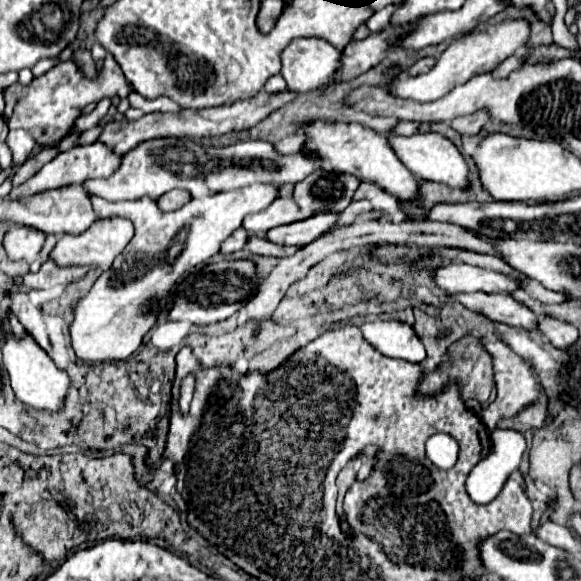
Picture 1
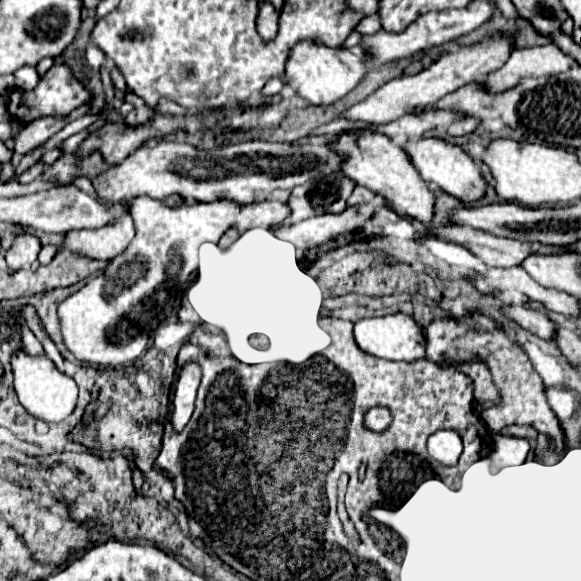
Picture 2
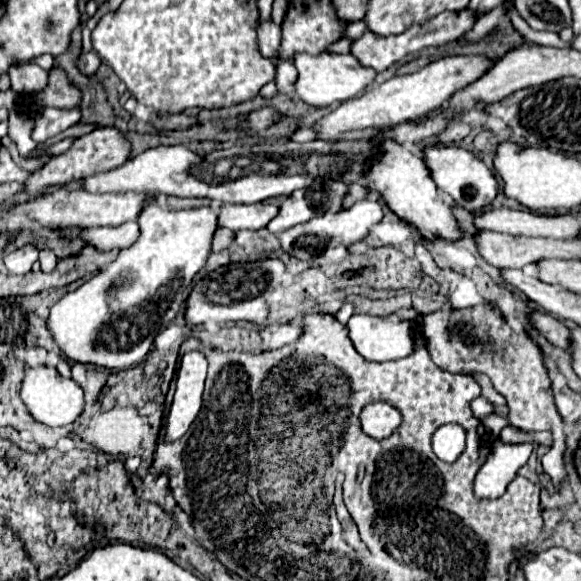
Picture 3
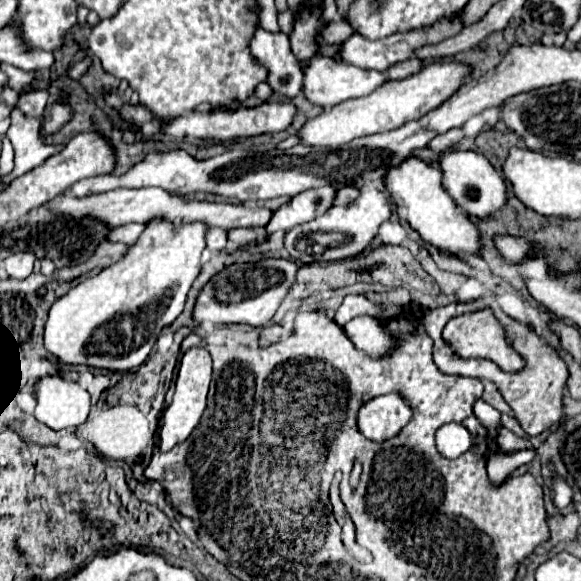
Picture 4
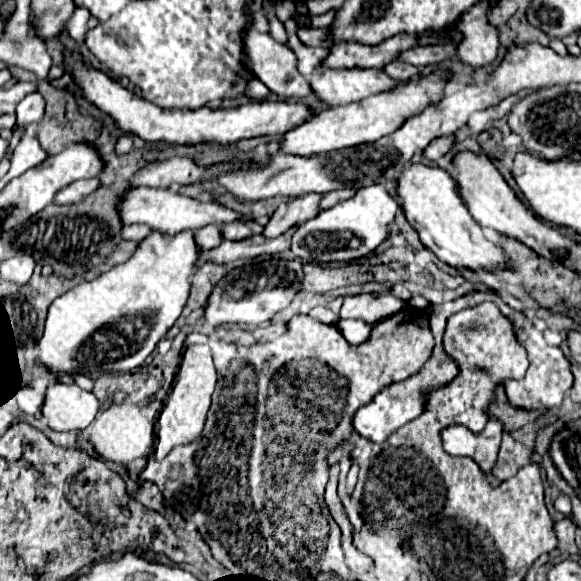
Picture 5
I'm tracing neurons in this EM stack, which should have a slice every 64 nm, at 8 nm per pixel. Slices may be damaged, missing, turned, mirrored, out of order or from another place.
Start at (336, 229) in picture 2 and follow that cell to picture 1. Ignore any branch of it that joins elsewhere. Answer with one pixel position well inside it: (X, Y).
(297, 234)

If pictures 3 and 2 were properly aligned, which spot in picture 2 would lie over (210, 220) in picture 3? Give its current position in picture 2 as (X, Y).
(210, 220)

